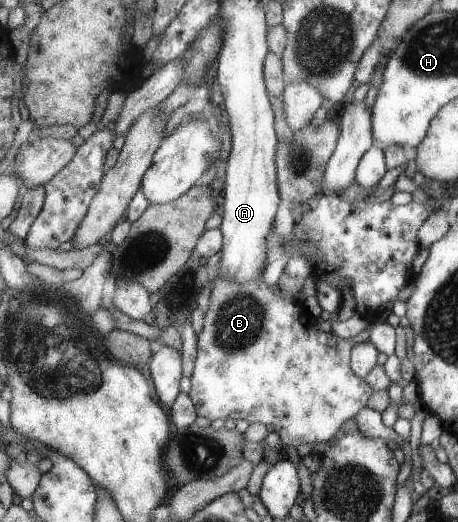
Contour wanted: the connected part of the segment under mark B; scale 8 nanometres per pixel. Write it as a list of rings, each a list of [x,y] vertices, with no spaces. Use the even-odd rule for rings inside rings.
[[[262,270],[260,273],[247,282],[235,282],[231,278],[227,278],[218,274],[215,279],[209,282],[209,297],[208,297],[208,309],[204,313],[204,321],[202,323],[202,331],[197,338],[197,350],[196,357],[193,363],[193,370],[189,375],[190,391],[188,391],[188,397],[192,402],[195,409],[195,414],[212,421],[214,419],[228,419],[234,420],[244,419],[248,423],[260,422],[264,424],[270,431],[274,431],[279,435],[279,439],[282,445],[292,445],[292,447],[298,447],[300,443],[312,443],[326,442],[332,439],[338,429],[342,427],[346,421],[356,416],[359,409],[362,409],[367,400],[372,395],[372,388],[367,384],[364,378],[357,375],[350,366],[350,353],[352,347],[361,341],[368,340],[368,327],[363,331],[354,335],[353,337],[342,339],[332,332],[326,330],[324,333],[320,333],[317,327],[314,327],[312,323],[312,317],[308,315],[308,310],[301,303],[290,303],[276,297],[272,293],[272,289],[266,285],[262,278]]]

